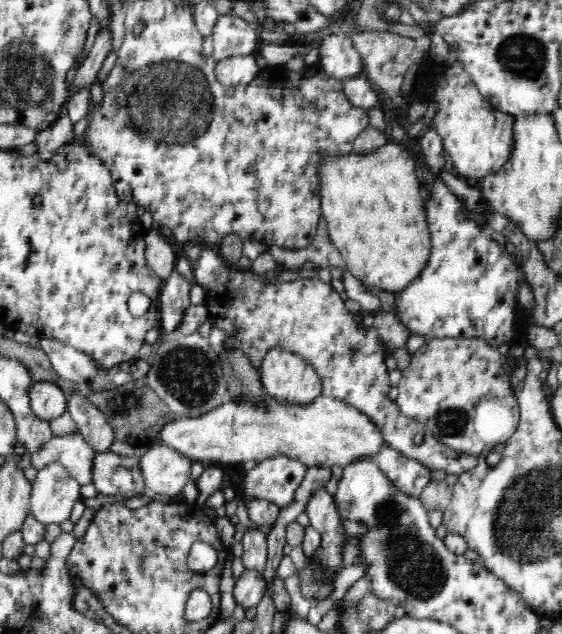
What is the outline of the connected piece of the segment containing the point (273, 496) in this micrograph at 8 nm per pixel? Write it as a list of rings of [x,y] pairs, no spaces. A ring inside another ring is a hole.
[[[283,455],[265,459],[244,473],[242,495],[247,504],[253,497],[271,501],[283,509],[295,499],[295,491],[307,475],[308,467]]]

